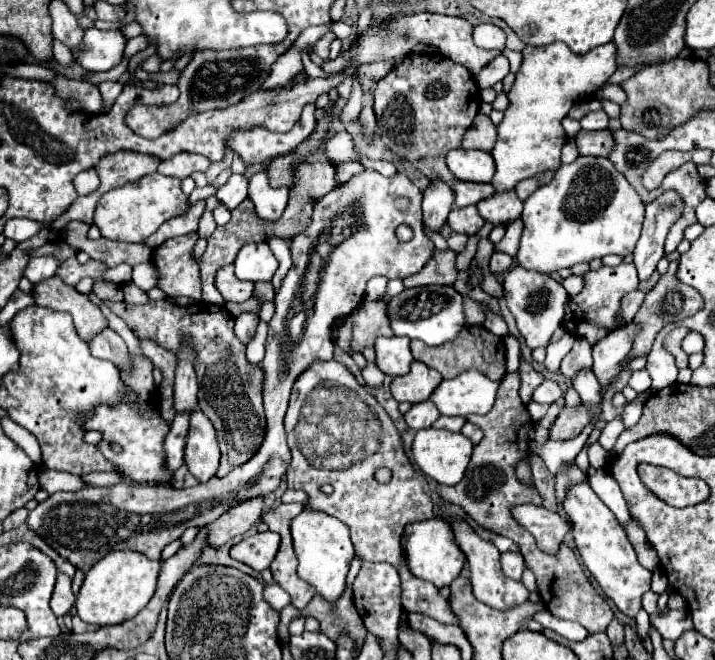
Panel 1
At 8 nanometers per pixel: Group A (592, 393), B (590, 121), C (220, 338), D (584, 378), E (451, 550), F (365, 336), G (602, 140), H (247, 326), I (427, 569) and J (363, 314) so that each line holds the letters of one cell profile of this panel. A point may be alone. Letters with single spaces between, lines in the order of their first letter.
A D
B
C
E I
F J
G
H

